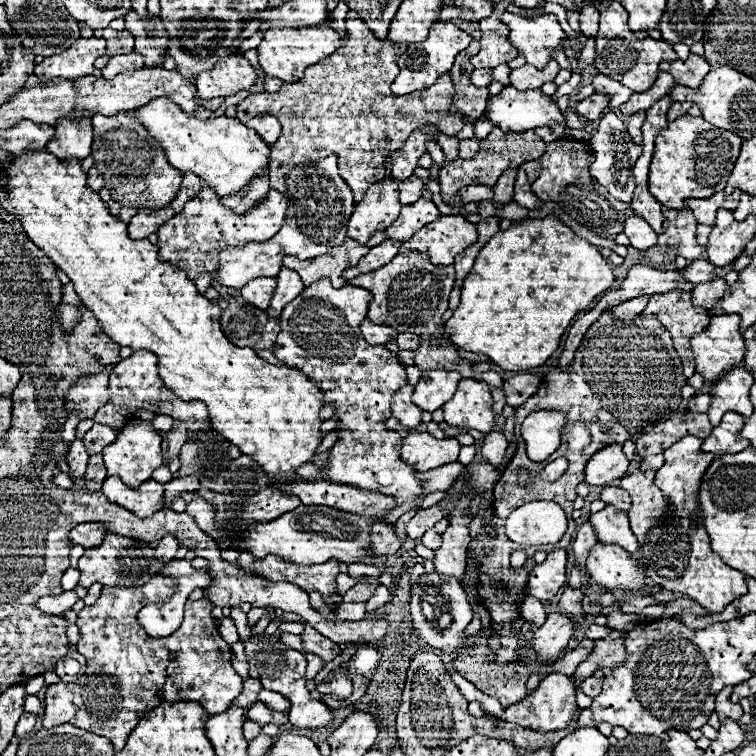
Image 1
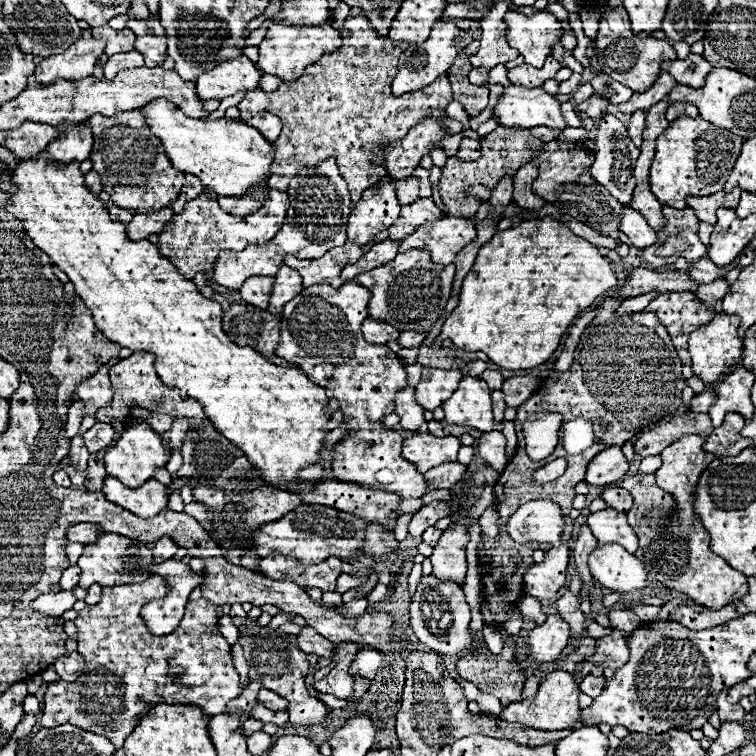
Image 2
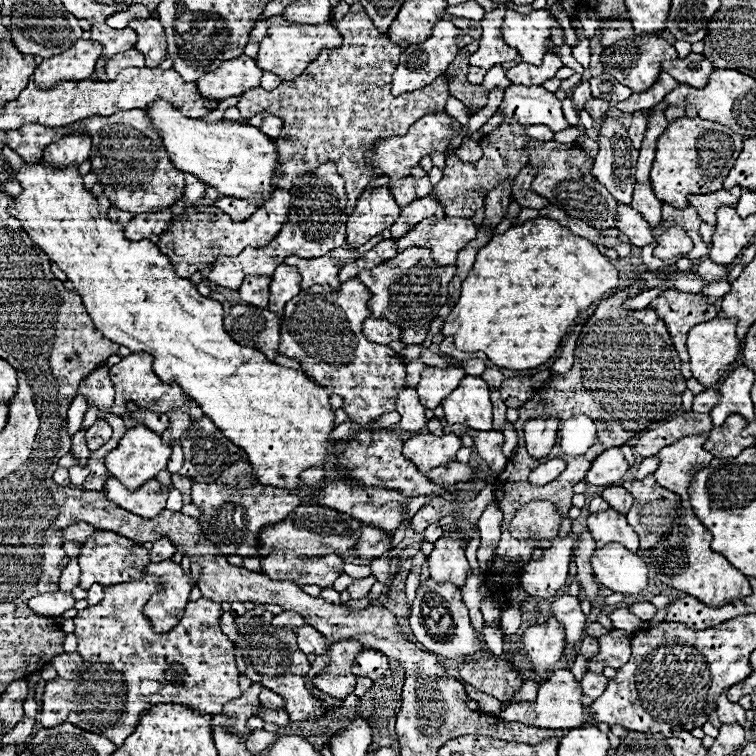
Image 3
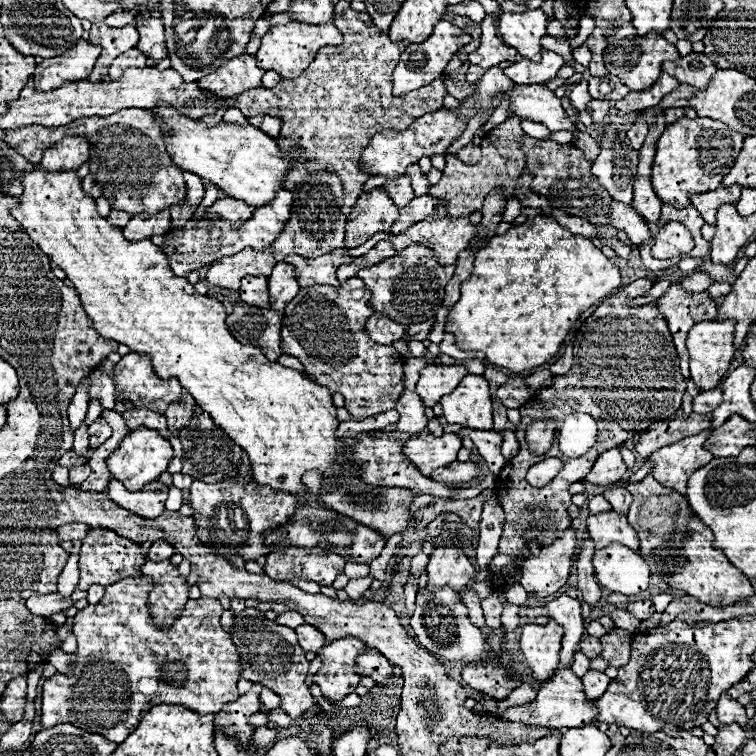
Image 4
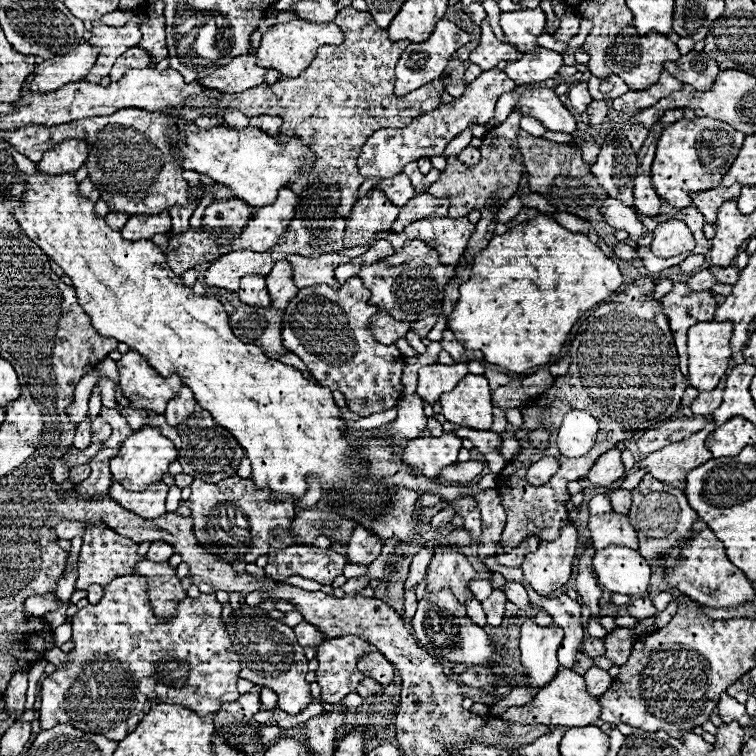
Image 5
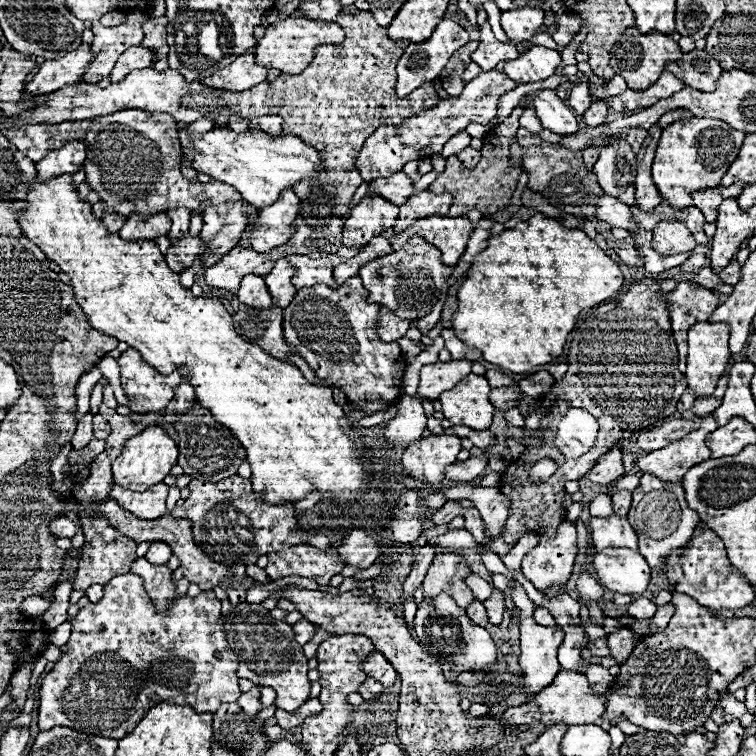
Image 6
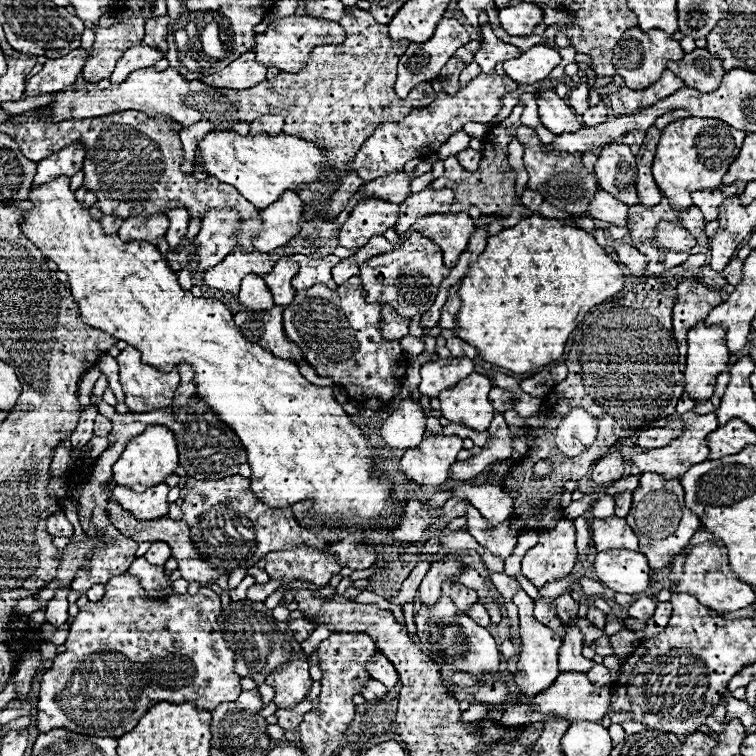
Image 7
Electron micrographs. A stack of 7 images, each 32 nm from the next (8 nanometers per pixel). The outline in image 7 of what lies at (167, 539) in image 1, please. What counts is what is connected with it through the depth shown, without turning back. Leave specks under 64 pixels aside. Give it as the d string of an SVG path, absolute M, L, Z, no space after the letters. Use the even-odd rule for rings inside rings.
M152 542L150 550L144 554L144 558L148 558L148 562L160 564L160 566L164 566L170 556L172 556L170 554L170 546L166 542Z

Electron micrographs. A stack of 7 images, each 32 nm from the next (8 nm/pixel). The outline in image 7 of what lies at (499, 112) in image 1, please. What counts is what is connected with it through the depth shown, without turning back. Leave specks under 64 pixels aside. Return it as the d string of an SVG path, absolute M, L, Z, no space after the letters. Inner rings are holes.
M554 90L536 94L536 104L540 120L550 132L564 134L564 132L578 132L582 128L572 108L566 106L564 100Z

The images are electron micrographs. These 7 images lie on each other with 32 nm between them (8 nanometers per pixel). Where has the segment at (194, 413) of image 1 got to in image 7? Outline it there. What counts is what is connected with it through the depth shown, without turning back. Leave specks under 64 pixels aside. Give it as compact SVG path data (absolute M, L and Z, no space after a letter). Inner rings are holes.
M128 346L116 358L120 364L120 384L126 394L126 406L132 412L154 412L166 408L180 384L180 374L174 368L164 374L150 364L144 364L136 348Z

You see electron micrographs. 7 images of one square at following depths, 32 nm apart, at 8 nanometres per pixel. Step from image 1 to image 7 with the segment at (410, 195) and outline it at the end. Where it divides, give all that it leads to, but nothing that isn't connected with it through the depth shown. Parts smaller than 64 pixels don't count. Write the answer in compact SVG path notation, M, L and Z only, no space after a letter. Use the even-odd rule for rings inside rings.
M400 172L368 182L364 198L384 198L392 204L402 204L410 194L410 176L406 172Z

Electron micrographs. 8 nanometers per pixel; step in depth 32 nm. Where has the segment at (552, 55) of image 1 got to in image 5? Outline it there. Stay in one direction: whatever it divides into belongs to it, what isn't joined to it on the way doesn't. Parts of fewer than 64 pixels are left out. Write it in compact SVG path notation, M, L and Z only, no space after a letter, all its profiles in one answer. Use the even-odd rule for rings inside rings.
M540 8L502 12L500 28L508 44L516 46L522 54L532 54L538 48L538 36L546 32L546 14Z

